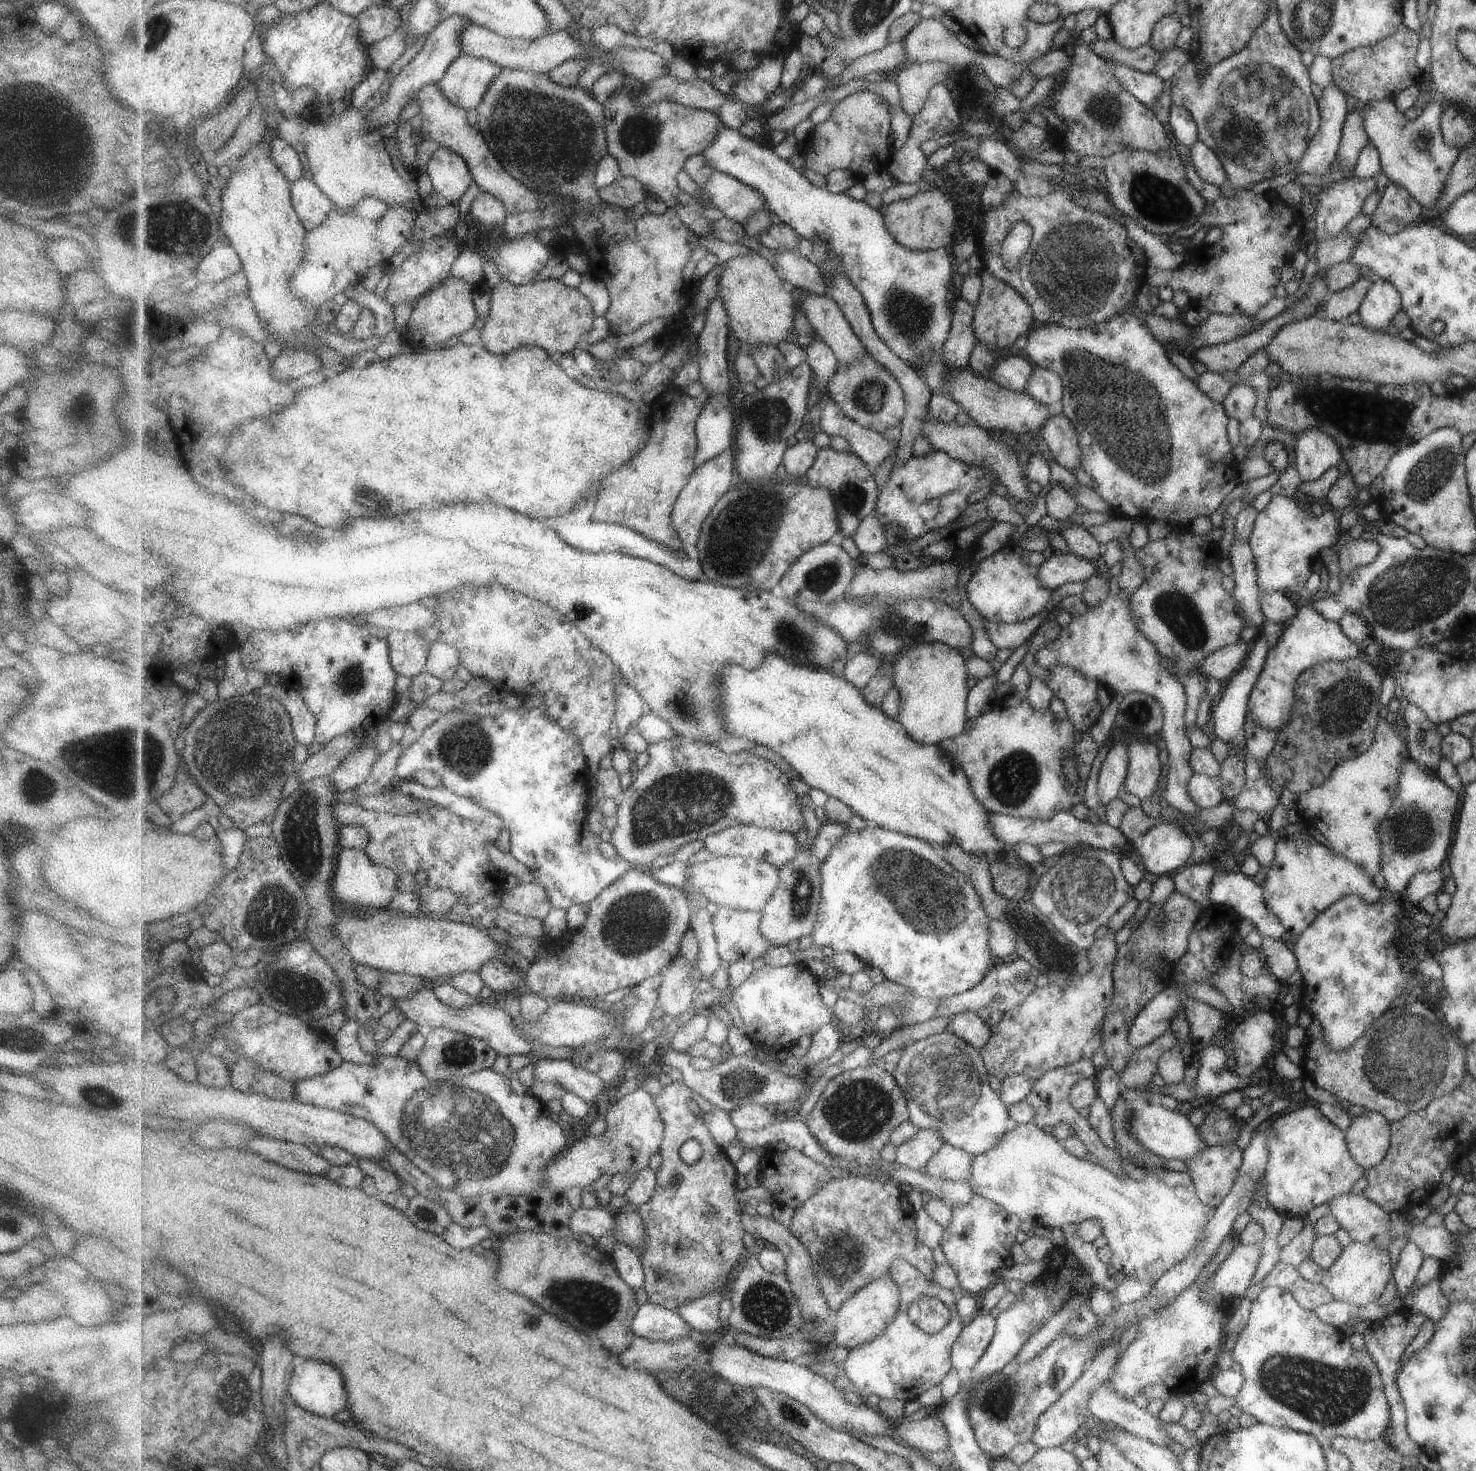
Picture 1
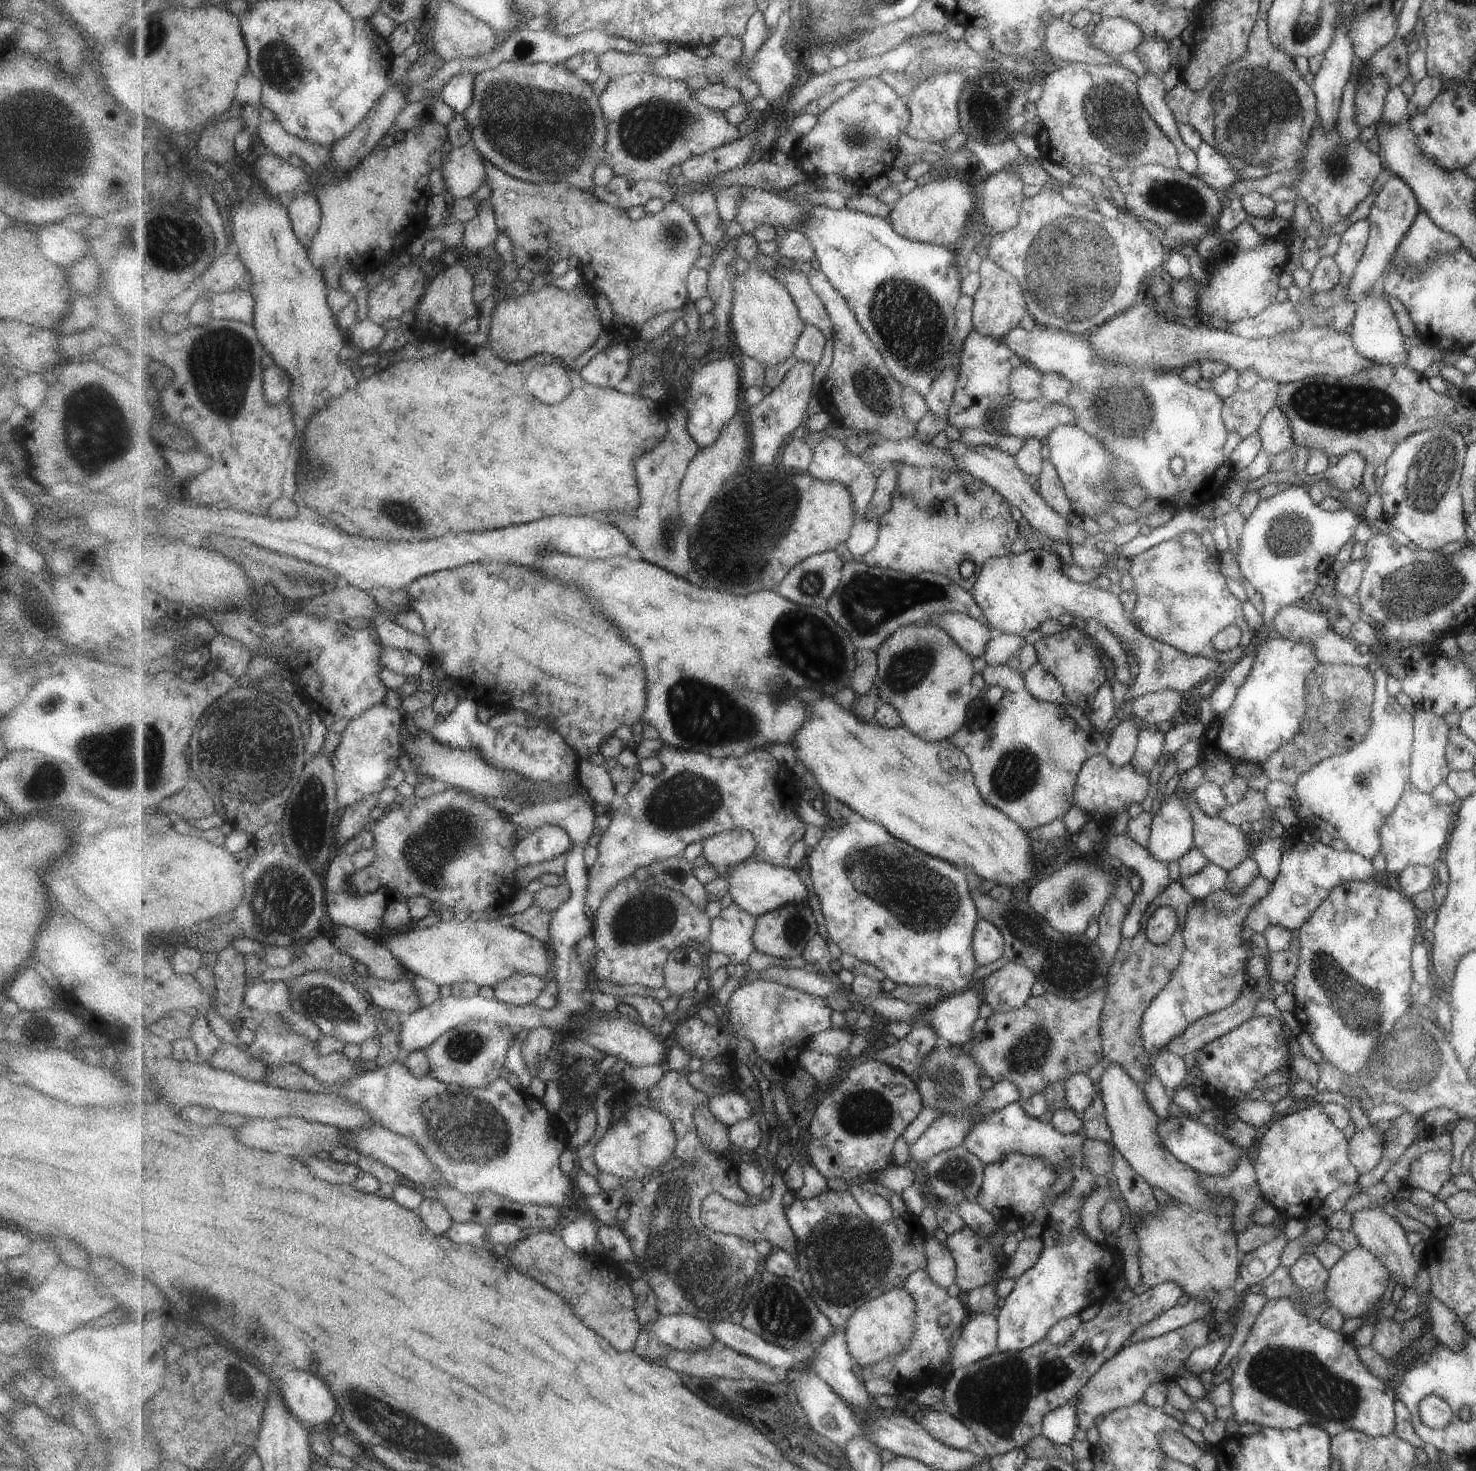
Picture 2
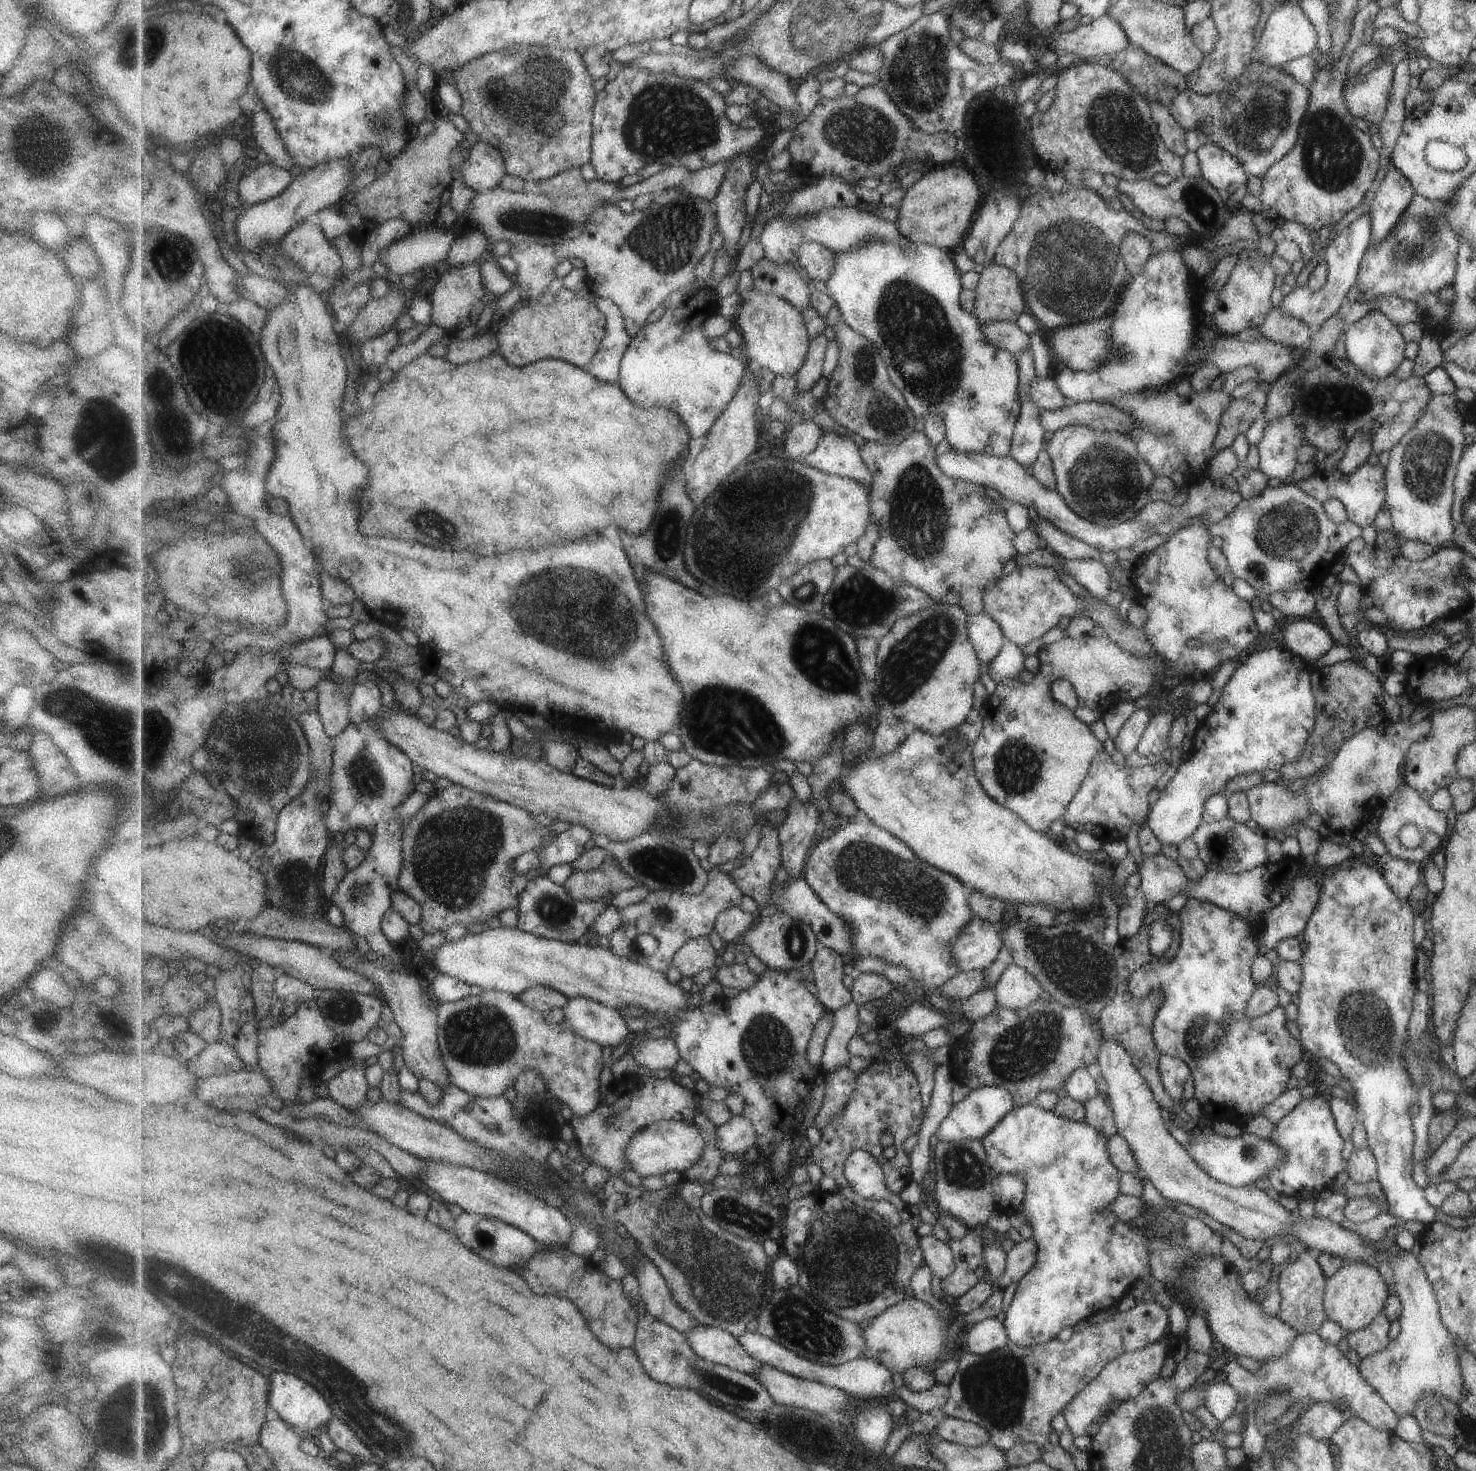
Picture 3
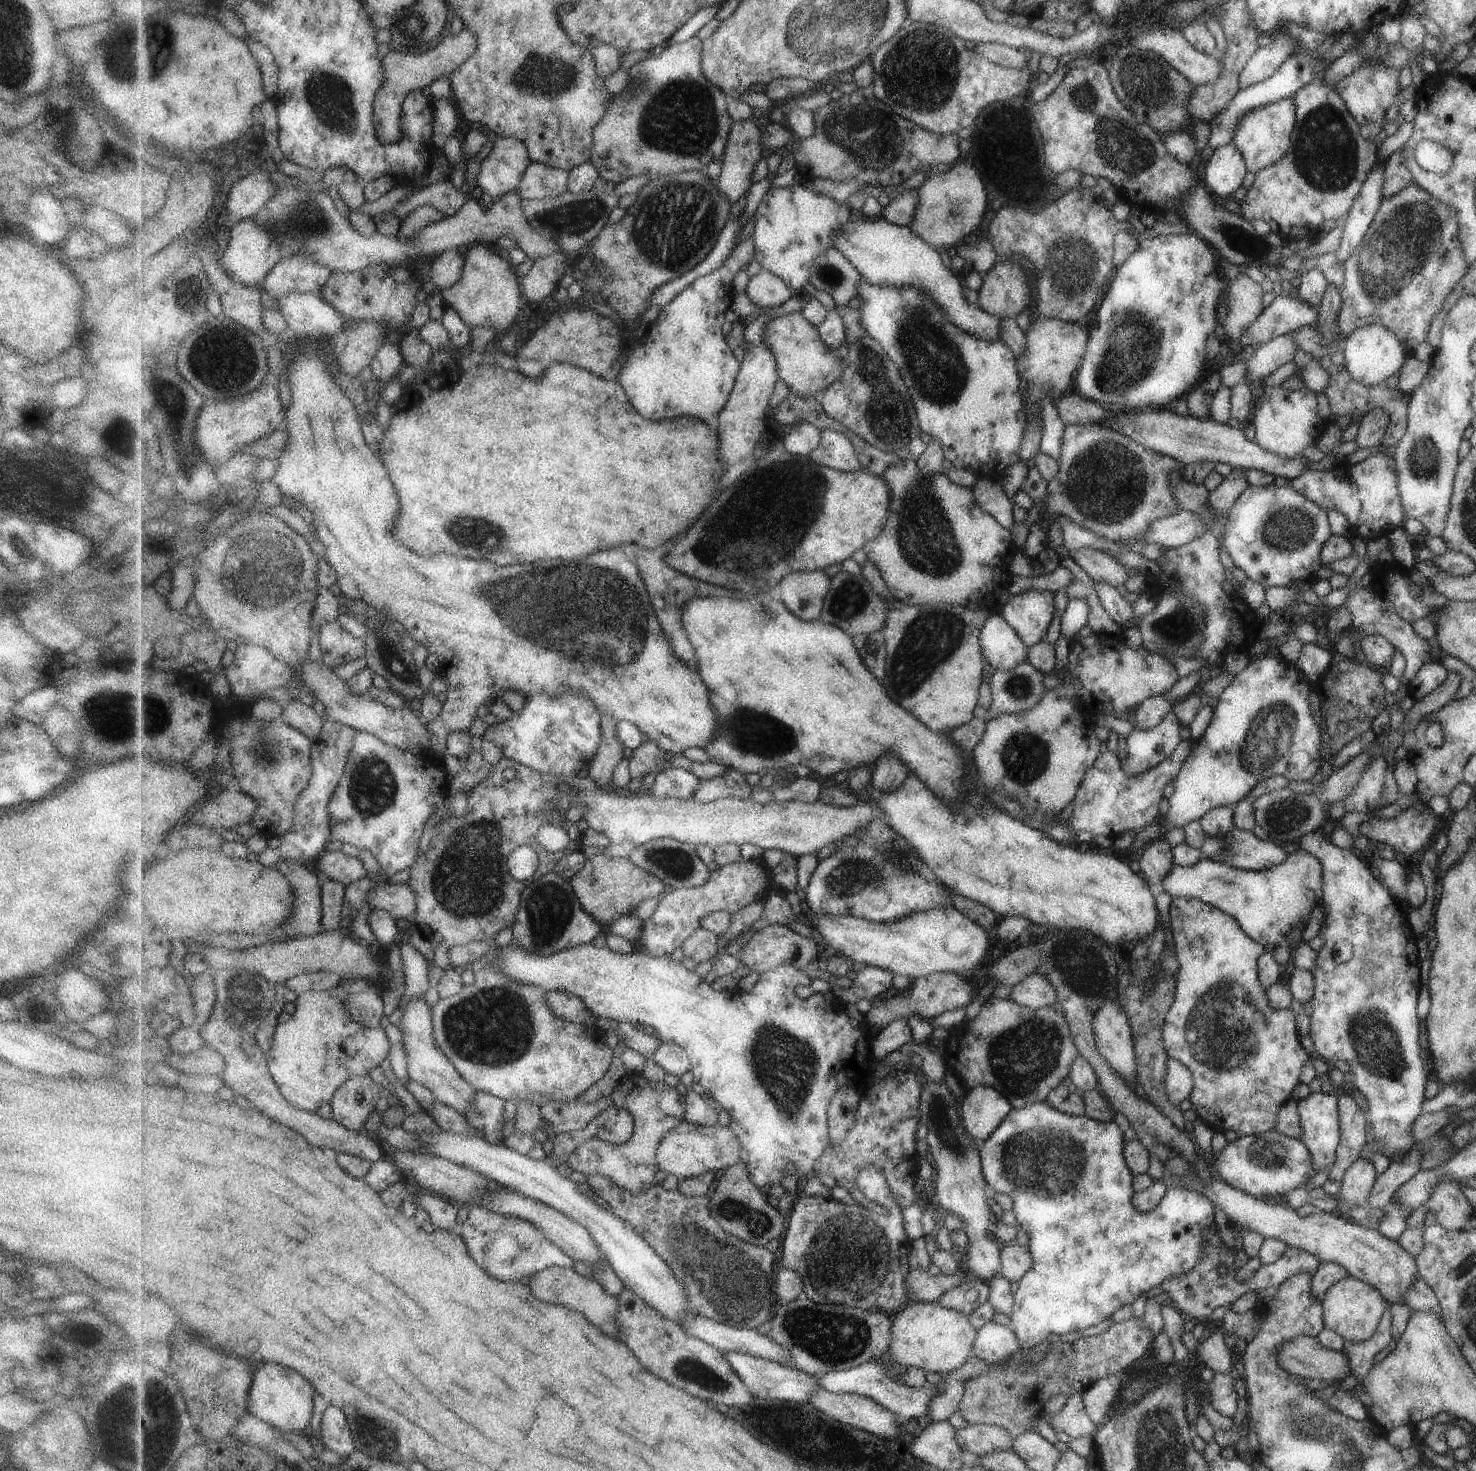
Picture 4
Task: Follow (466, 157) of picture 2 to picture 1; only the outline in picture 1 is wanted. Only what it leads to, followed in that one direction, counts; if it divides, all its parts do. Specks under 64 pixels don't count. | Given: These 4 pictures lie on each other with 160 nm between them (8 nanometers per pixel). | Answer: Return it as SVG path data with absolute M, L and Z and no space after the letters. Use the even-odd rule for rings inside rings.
M440 146L430 158L427 174L437 194L445 197L449 203L458 204L467 196L474 178L467 162L449 148Z

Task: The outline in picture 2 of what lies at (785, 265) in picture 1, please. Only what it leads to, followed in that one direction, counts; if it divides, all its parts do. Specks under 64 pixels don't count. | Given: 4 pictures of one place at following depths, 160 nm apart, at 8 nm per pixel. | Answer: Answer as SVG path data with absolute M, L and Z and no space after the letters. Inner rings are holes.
M811 268L805 276L811 283L811 288L824 301L835 326L834 359L816 395L822 411L830 415L832 423L855 428L861 434L877 432L885 439L892 440L913 437L917 425L909 422L905 416L901 400L901 382L893 378L885 358L859 324L848 301L837 292L822 269Z

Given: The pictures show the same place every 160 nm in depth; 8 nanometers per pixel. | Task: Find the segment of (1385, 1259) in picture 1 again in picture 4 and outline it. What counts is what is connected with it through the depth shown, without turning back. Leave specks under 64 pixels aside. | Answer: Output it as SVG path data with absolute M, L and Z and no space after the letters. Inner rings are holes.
M1345 1276L1335 1284L1331 1284L1323 1298L1321 1298L1320 1306L1322 1309L1321 1317L1323 1325L1329 1330L1333 1330L1335 1334L1341 1336L1343 1341L1362 1342L1367 1340L1373 1332L1385 1313L1387 1302L1385 1298L1379 1294L1377 1288L1353 1278L1353 1276Z

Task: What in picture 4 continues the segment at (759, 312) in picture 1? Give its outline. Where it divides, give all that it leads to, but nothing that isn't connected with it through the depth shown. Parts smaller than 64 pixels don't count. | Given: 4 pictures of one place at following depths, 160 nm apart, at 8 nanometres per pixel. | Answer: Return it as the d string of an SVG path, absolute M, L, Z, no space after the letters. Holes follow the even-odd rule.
M802 312L771 316L765 324L762 343L773 352L780 378L790 391L801 396L821 396L843 374L843 362L836 352L831 352L817 332L817 327L803 317Z

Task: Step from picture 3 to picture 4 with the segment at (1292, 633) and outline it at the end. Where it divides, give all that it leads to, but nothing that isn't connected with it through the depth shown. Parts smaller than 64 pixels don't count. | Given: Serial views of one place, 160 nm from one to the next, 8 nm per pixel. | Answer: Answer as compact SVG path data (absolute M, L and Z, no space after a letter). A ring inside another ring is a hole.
M1321 640L1302 644L1299 659L1296 662L1297 668L1301 670L1306 681L1311 684L1319 680L1329 670L1332 664L1332 657L1327 648L1322 648Z

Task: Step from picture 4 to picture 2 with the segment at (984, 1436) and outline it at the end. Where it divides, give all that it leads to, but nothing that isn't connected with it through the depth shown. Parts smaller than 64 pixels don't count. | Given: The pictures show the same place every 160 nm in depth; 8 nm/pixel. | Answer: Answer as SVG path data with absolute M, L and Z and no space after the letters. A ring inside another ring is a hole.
M929 1411L918 1422L935 1440L955 1450L965 1450L977 1442L977 1436L971 1428L949 1412Z

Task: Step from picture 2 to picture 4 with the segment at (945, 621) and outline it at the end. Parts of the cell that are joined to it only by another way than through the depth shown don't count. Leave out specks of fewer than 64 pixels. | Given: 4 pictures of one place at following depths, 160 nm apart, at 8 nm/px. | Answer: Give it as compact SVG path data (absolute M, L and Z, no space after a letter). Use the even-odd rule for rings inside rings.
M997 614L985 622L980 633L980 646L986 661L995 670L1011 670L1019 662L1026 661L1029 654L1021 636Z

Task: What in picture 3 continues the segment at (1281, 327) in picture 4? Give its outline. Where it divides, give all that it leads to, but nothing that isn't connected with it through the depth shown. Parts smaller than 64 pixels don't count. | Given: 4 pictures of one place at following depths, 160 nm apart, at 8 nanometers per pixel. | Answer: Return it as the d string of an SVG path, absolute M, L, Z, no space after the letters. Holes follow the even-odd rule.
M1365 213L1352 220L1341 232L1338 232L1323 250L1323 261L1326 264L1326 282L1323 283L1323 286L1316 291L1312 291L1307 286L1292 287L1291 291L1279 302L1277 308L1285 315L1304 322L1312 329L1318 328L1328 316L1340 311L1349 286L1355 284L1359 262L1363 258L1363 252L1365 252L1370 236L1369 226L1369 216Z

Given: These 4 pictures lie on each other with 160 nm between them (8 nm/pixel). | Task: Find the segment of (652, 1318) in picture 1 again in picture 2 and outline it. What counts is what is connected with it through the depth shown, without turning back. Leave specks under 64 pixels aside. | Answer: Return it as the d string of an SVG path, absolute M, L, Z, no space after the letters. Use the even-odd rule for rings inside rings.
M659 1312L659 1316L647 1328L655 1338L678 1350L711 1348L718 1342L715 1334L711 1334L709 1324L689 1314Z

